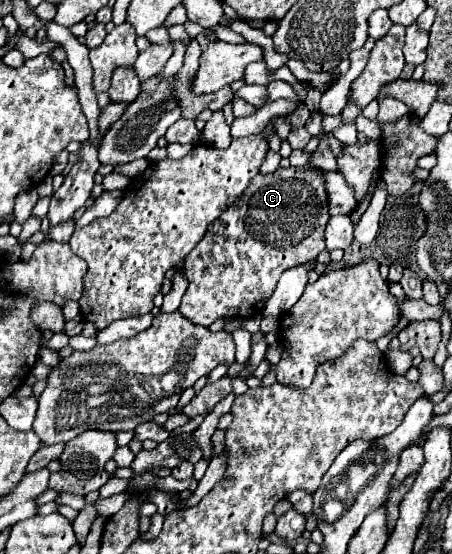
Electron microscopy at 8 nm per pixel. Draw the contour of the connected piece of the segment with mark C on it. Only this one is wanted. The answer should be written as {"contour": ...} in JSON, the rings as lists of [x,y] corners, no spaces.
{"contour":[[[311,166],[299,168],[277,168],[273,174],[259,174],[251,184],[245,188],[243,196],[231,204],[217,220],[211,222],[203,240],[187,254],[185,258],[185,276],[189,280],[187,294],[179,306],[179,312],[199,326],[209,326],[217,318],[253,318],[263,308],[265,302],[271,298],[279,276],[305,262],[317,258],[317,254],[325,248],[325,224],[329,220],[327,212],[327,194],[323,184],[323,172]]]}

